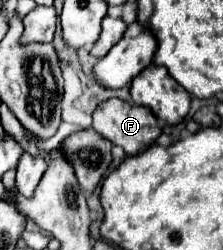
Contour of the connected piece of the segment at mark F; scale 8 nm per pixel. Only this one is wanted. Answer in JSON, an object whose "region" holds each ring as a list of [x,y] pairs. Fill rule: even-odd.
{"region":[[[110,98],[110,100],[102,102],[102,104],[96,108],[92,128],[94,128],[102,138],[106,138],[106,140],[110,140],[112,144],[116,144],[116,146],[113,145],[111,149],[113,159],[124,158],[126,154],[132,156],[132,154],[138,154],[140,150],[150,148],[150,146],[158,140],[158,136],[162,134],[162,126],[160,126],[158,118],[152,116],[150,108],[136,106],[136,104],[124,102],[124,100],[120,100],[120,98]]]}

